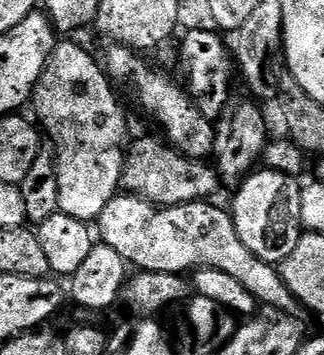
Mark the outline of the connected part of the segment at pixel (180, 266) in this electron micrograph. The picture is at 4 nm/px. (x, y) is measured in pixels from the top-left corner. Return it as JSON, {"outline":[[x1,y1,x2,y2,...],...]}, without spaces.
{"outline":[[119,194,104,206,104,210,96,221,96,232,101,243,107,244,120,258,124,258,127,265,144,272,163,272,164,274,190,274,200,268,215,268,224,274,236,278,248,294,254,296,259,305,271,304,274,310,286,310,292,304,290,291,283,283,279,269,273,264,265,264,242,242,236,234,234,219,229,211,217,208,214,202,199,202,197,204,181,204,171,208,160,208,157,204,149,204,147,200,142,200,139,196,129,194]]}

